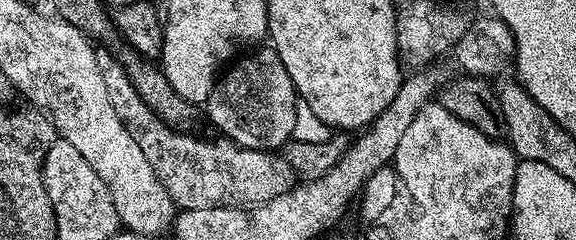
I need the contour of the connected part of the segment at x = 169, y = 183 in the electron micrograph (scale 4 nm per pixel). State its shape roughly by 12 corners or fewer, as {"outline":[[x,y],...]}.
{"outline":[[109,48],[108,99],[179,210],[268,203],[294,188],[277,152],[205,141],[136,95]]}

